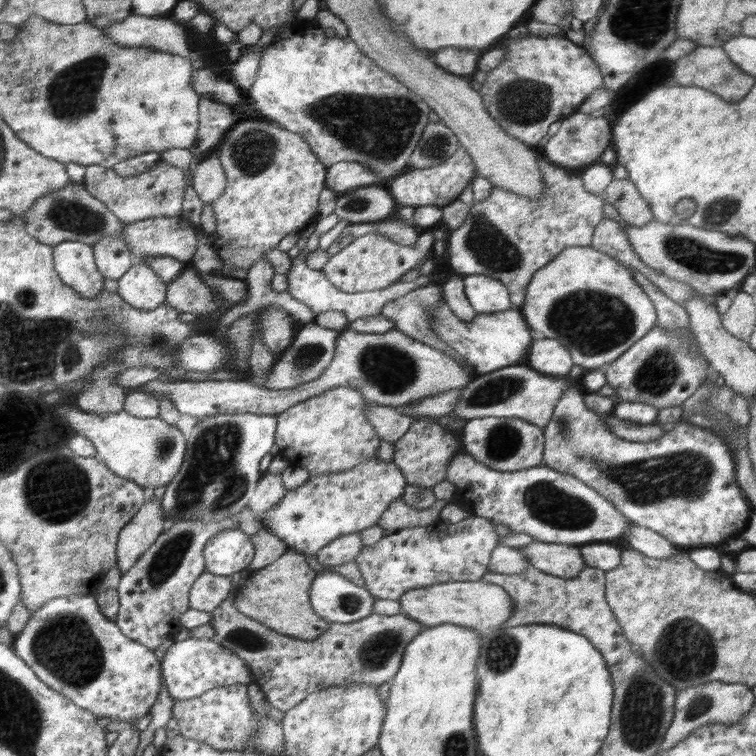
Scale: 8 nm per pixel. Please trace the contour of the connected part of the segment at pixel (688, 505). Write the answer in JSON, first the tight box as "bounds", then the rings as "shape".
{"bounds":[543,387,752,549],"shape":[[[568,387],[562,391],[558,404],[554,407],[552,418],[550,422],[543,427],[544,435],[544,453],[543,463],[547,468],[556,470],[561,474],[568,474],[578,481],[584,482],[587,486],[590,486],[593,490],[596,490],[602,497],[606,498],[608,502],[611,502],[628,521],[638,524],[644,528],[652,530],[660,536],[669,540],[673,544],[680,544],[680,548],[684,549],[684,546],[700,546],[700,544],[723,544],[730,538],[736,538],[741,536],[749,526],[751,520],[750,510],[752,506],[749,504],[749,499],[745,496],[736,479],[737,464],[735,464],[735,458],[733,452],[728,448],[724,438],[713,432],[712,429],[697,427],[688,423],[687,420],[680,420],[678,425],[670,431],[666,431],[662,437],[654,439],[648,442],[632,442],[626,440],[626,438],[618,438],[616,434],[612,434],[608,430],[608,426],[604,424],[604,420],[599,414],[596,414],[593,410],[586,408],[584,404],[585,394],[581,390],[575,387]]]}

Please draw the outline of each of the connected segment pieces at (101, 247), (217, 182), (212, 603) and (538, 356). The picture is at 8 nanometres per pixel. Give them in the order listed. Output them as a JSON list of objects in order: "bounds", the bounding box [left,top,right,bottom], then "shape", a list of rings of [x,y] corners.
[{"bounds":[93,235,134,280],"shape":[[[112,235],[102,237],[102,240],[94,243],[93,250],[97,258],[98,270],[105,274],[106,278],[112,280],[122,278],[128,268],[134,264],[125,245],[124,239]]]},{"bounds":[192,151,227,203],"shape":[[[216,151],[198,160],[192,175],[192,188],[204,203],[214,203],[226,188],[227,176]]]},{"bounds":[189,571,233,612],"shape":[[[204,571],[194,582],[189,593],[189,608],[213,612],[230,595],[233,589],[230,576]]]},{"bounds":[528,338,574,375],"shape":[[[552,338],[533,341],[528,351],[528,366],[542,374],[568,375],[574,366],[570,352]]]}]

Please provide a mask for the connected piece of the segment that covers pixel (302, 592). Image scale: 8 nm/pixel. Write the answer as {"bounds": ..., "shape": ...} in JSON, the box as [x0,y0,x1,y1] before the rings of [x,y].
{"bounds":[234,551,331,639],"shape":[[[291,551],[278,560],[248,576],[238,587],[234,606],[246,616],[270,627],[286,636],[298,639],[316,639],[331,625],[330,621],[319,617],[310,607],[310,590],[316,571],[306,561],[303,553]]]}

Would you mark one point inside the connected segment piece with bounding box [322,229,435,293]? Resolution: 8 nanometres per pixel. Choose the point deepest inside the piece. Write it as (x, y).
(373, 261)

